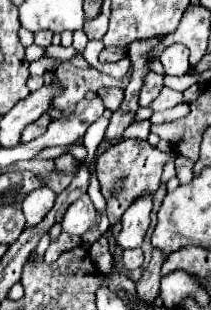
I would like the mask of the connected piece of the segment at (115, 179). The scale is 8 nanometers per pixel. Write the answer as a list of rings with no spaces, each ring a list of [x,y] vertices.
[[[122,141],[114,147],[108,147],[106,153],[100,155],[96,161],[96,175],[100,181],[100,193],[106,199],[106,217],[110,225],[116,225],[122,217],[122,213],[146,193],[156,193],[160,187],[162,167],[168,159],[174,159],[172,153],[162,153],[156,147],[152,147],[148,141]]]

